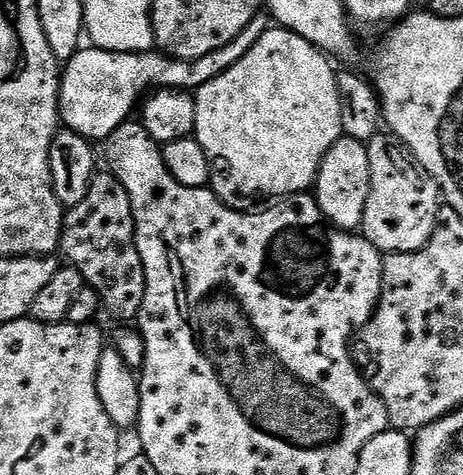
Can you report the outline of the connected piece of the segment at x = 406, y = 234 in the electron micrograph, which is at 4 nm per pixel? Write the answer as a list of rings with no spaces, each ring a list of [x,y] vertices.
[[[377,134],[367,141],[367,146],[370,158],[370,188],[364,206],[362,235],[381,254],[422,250],[438,227],[442,207],[439,188],[398,137]]]

